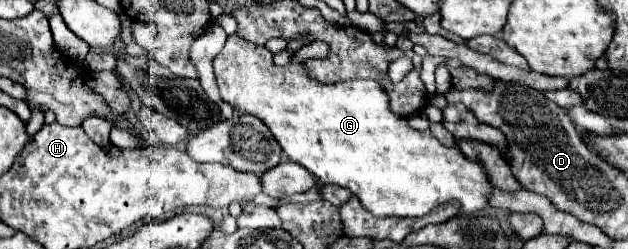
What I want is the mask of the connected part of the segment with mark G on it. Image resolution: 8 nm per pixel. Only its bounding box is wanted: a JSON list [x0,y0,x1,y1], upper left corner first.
[215,35,495,217]

